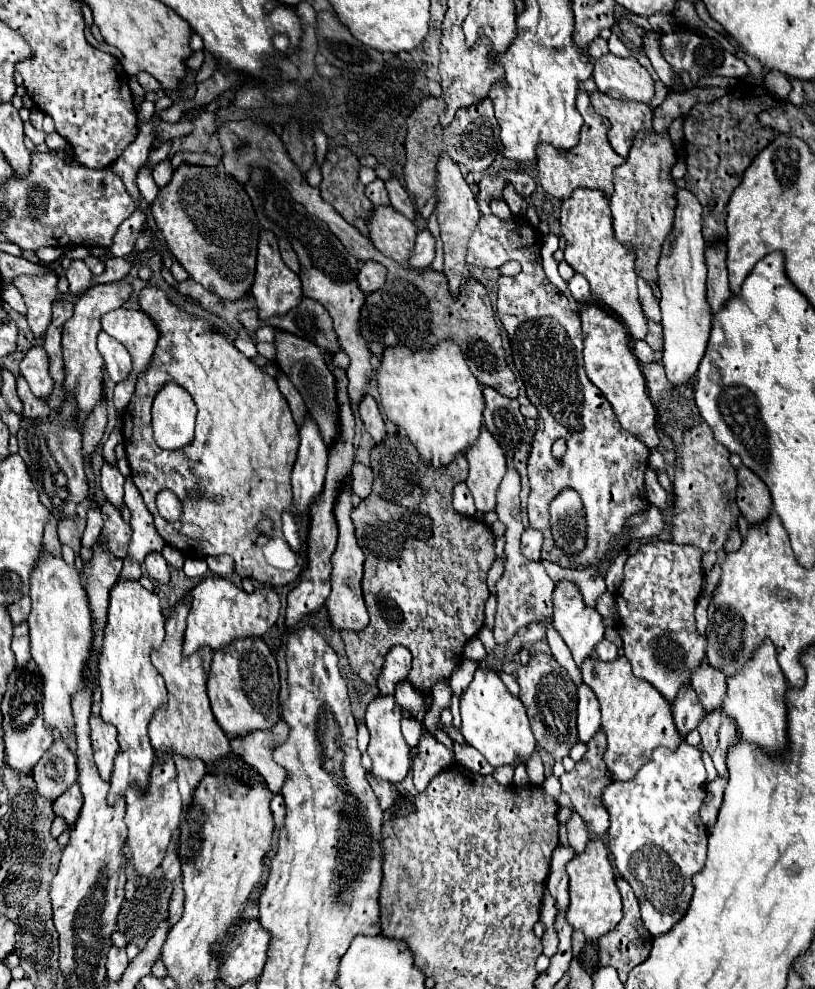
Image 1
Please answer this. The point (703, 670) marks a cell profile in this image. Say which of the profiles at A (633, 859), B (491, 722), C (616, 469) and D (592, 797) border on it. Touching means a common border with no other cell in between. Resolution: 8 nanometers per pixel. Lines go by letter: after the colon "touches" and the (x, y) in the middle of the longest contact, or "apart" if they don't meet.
A: apart
B: apart
C: apart
D: apart

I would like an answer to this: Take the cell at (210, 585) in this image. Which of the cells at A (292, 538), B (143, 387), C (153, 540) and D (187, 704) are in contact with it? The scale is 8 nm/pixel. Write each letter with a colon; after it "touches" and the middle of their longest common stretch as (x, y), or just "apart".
A: apart
B: touches (268, 586)
C: apart
D: touches (184, 633)

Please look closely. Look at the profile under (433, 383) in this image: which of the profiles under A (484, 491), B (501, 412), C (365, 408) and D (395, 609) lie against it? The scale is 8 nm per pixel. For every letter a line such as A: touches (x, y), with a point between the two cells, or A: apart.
A: touches (475, 440)
B: touches (484, 404)
C: touches (380, 407)
D: touches (425, 460)

